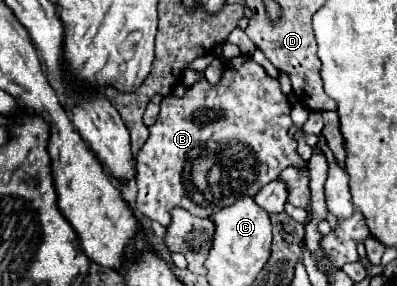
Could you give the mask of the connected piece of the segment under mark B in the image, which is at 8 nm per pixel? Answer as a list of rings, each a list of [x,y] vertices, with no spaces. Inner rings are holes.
[[[236,56],[232,60],[226,60],[224,62],[224,72],[222,72],[222,78],[218,84],[210,84],[206,82],[206,78],[200,78],[198,82],[194,82],[192,86],[186,88],[186,94],[180,98],[176,94],[168,94],[162,98],[162,108],[160,108],[160,114],[156,118],[156,122],[148,128],[150,130],[150,136],[148,140],[144,142],[144,146],[140,148],[140,152],[136,154],[136,182],[138,182],[138,200],[136,200],[136,210],[144,216],[148,216],[150,220],[156,220],[160,222],[162,226],[168,226],[170,224],[170,210],[174,206],[182,206],[186,208],[190,214],[196,214],[196,216],[202,216],[202,218],[208,218],[212,212],[218,212],[220,208],[228,206],[228,204],[234,204],[234,200],[238,200],[238,196],[256,196],[256,192],[278,178],[278,174],[288,168],[288,166],[294,166],[294,168],[308,168],[308,162],[302,160],[298,154],[296,154],[296,142],[288,136],[288,128],[292,126],[292,120],[290,120],[290,104],[288,104],[288,98],[282,94],[280,90],[280,84],[278,80],[270,78],[264,68],[260,64],[256,64],[250,56]]]

